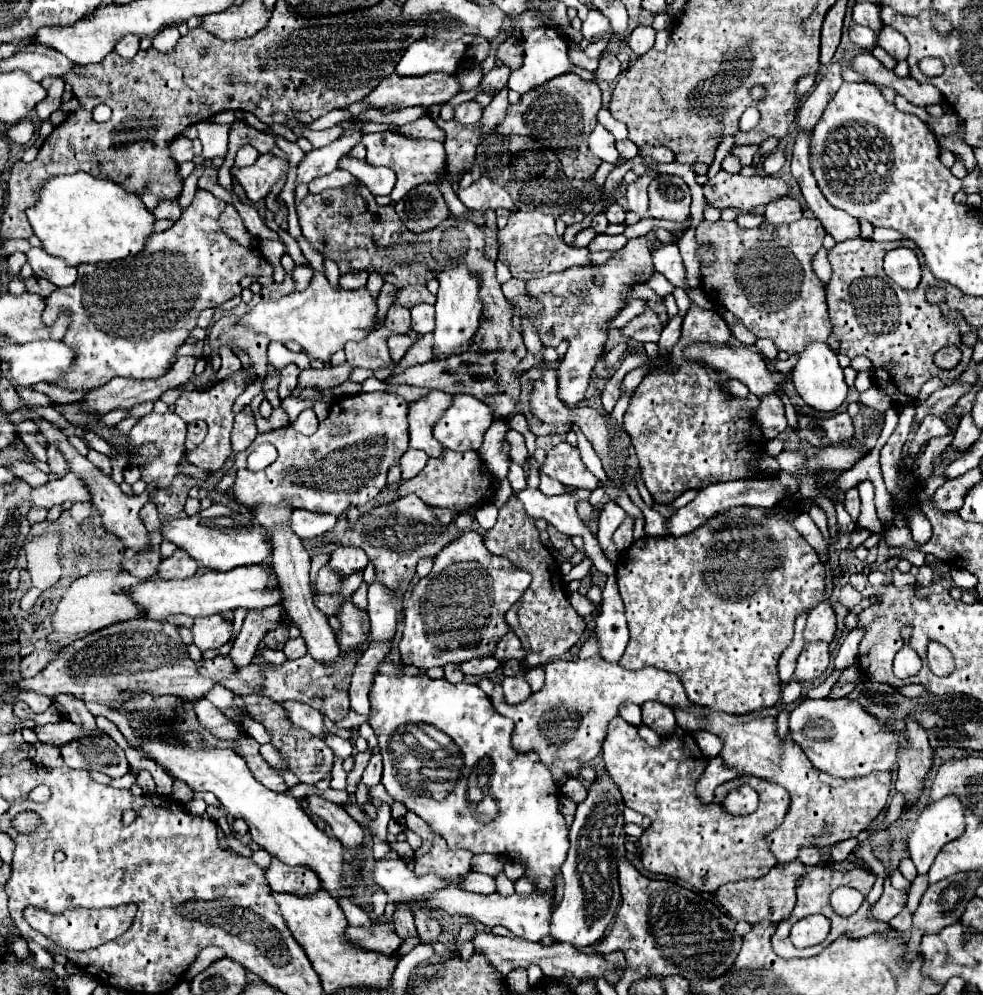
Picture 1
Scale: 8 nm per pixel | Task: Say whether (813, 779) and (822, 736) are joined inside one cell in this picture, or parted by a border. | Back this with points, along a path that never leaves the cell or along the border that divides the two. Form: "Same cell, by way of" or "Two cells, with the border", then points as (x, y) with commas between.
Two cells, with the border (791, 736), (793, 741), (797, 741), (797, 745), (801, 746), (810, 762), (818, 770), (830, 776), (852, 779), (867, 776), (873, 771), (890, 771)

